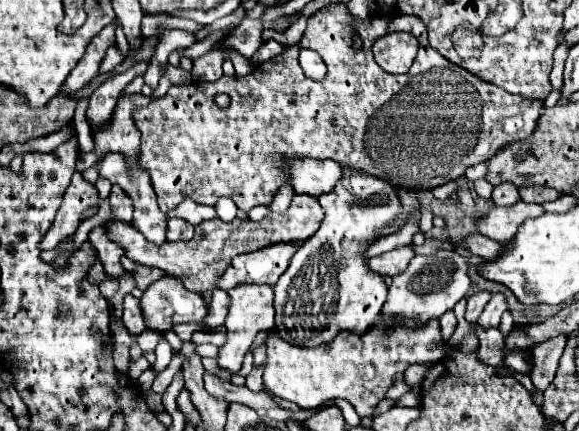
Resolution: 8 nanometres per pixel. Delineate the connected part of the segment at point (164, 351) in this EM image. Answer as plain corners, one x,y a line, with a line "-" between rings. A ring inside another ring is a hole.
161,336
159,344
157,345
154,352
156,355
156,360
152,367
155,370
155,374
158,375
171,362
171,359
173,357
173,349
166,341
166,339

